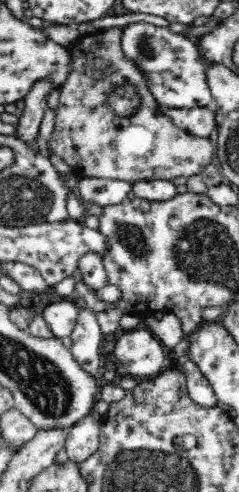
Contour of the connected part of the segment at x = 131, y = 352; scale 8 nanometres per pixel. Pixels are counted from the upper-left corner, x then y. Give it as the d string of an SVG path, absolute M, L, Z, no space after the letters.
M137 327L123 334L115 344L114 356L129 376L144 379L157 375L164 367L164 347L150 330Z

